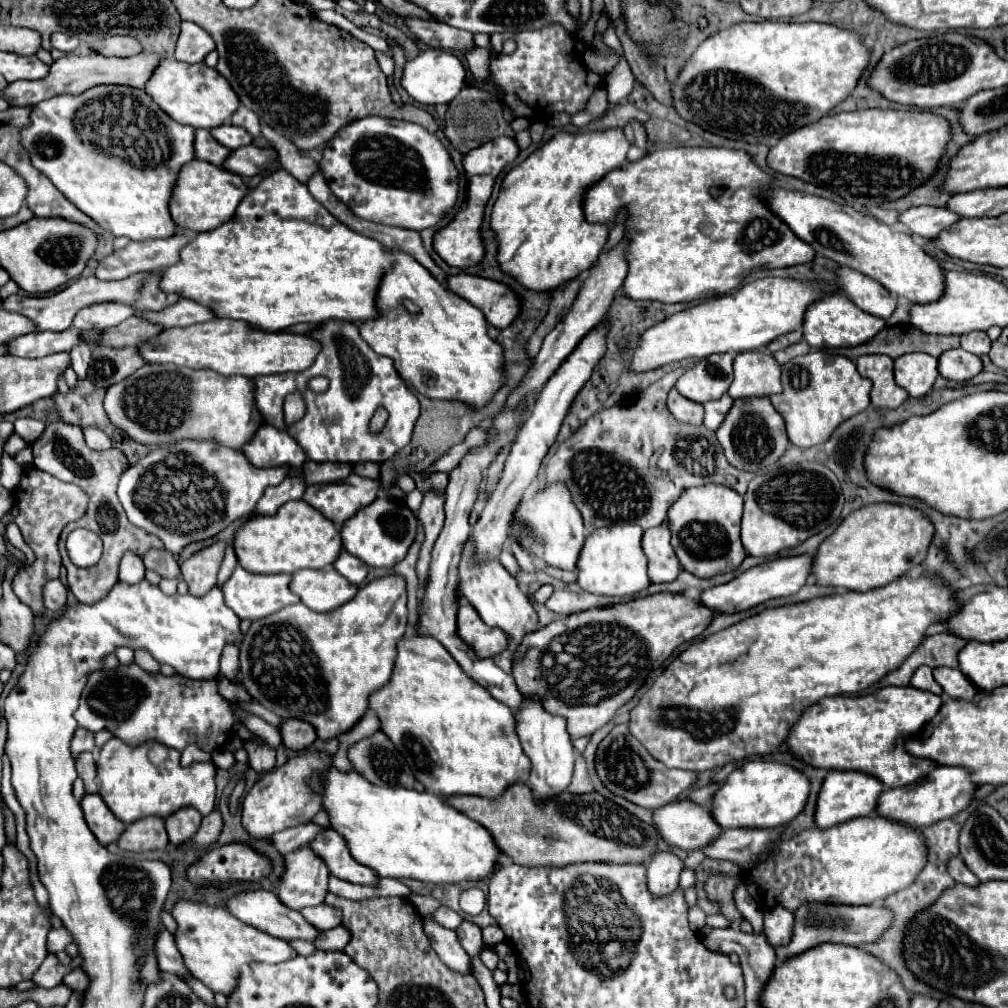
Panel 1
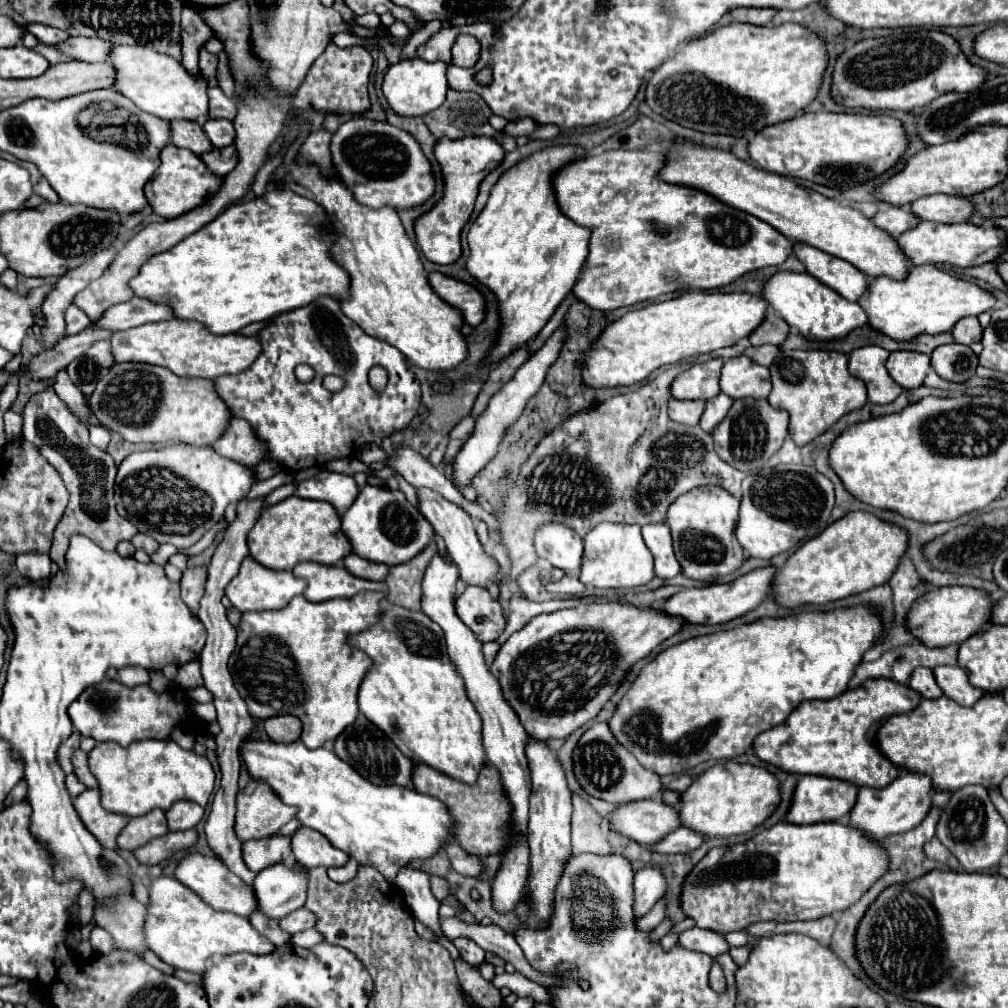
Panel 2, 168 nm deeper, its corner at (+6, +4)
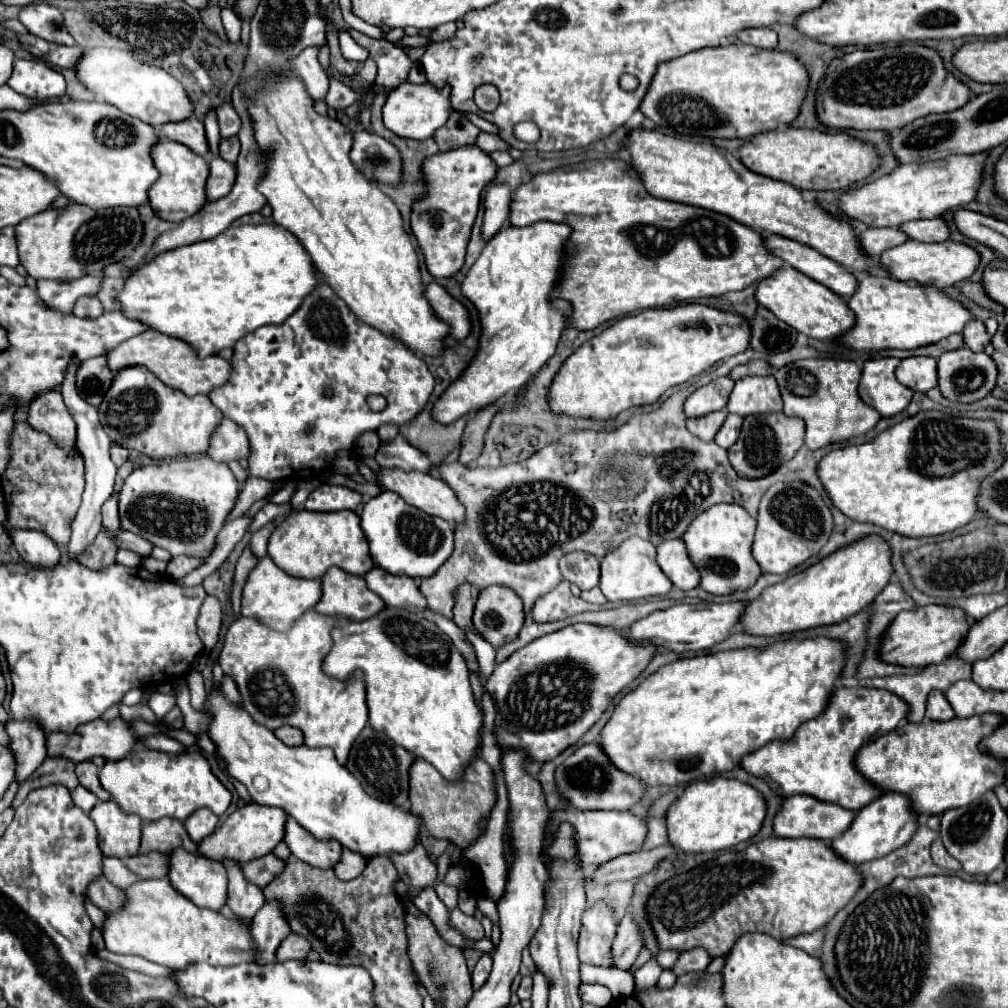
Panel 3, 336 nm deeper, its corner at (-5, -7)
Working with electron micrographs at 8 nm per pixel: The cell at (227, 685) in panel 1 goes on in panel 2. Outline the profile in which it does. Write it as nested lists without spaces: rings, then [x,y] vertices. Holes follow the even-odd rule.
[[[194,660],[194,662],[188,662],[186,666],[180,666],[174,684],[176,684],[178,688],[182,688],[182,690],[202,686],[204,680],[202,680],[202,674],[200,674],[200,662]]]

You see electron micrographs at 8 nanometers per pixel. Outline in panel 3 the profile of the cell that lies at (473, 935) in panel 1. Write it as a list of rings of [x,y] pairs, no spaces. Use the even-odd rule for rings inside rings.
[[[483,953],[483,955],[481,955],[481,959],[477,961],[477,965],[475,965],[473,973],[471,973],[473,989],[479,989],[479,987],[487,981],[487,977],[489,977],[489,973],[491,973],[491,965],[493,965],[491,955],[489,955],[489,953]]]

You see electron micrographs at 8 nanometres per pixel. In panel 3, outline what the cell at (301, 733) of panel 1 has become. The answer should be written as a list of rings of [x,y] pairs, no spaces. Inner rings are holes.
[[[279,727],[279,729],[275,729],[275,737],[289,747],[303,745],[303,733],[297,727]]]

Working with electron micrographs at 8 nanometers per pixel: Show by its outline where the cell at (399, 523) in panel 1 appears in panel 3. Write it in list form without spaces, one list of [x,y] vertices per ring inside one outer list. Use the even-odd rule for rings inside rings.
[[[383,491],[365,503],[361,513],[361,529],[367,537],[373,563],[387,573],[429,577],[449,559],[453,551],[453,525],[407,505],[393,491]]]

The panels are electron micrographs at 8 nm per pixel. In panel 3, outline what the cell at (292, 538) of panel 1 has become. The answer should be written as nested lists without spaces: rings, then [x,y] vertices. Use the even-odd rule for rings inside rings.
[[[293,511],[269,537],[267,555],[279,569],[303,579],[319,579],[329,567],[339,567],[353,575],[365,575],[373,567],[369,545],[359,527],[359,515],[353,511]]]

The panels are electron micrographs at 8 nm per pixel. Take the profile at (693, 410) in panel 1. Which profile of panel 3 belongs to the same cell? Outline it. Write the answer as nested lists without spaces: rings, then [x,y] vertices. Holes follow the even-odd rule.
[[[727,409],[713,411],[703,417],[693,417],[693,419],[687,419],[687,429],[703,441],[713,441],[715,433],[723,425],[725,417],[727,417]]]

